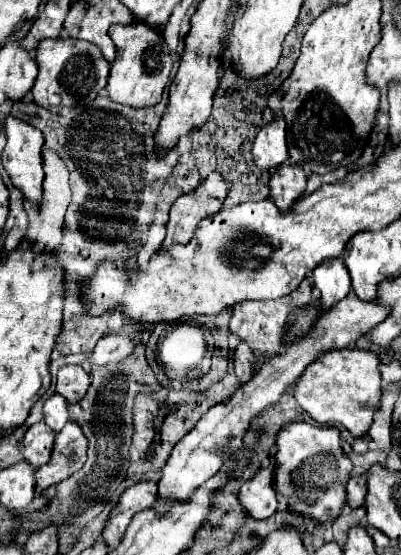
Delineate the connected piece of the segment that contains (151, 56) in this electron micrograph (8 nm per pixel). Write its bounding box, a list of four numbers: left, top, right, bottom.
[106,22,172,108]

